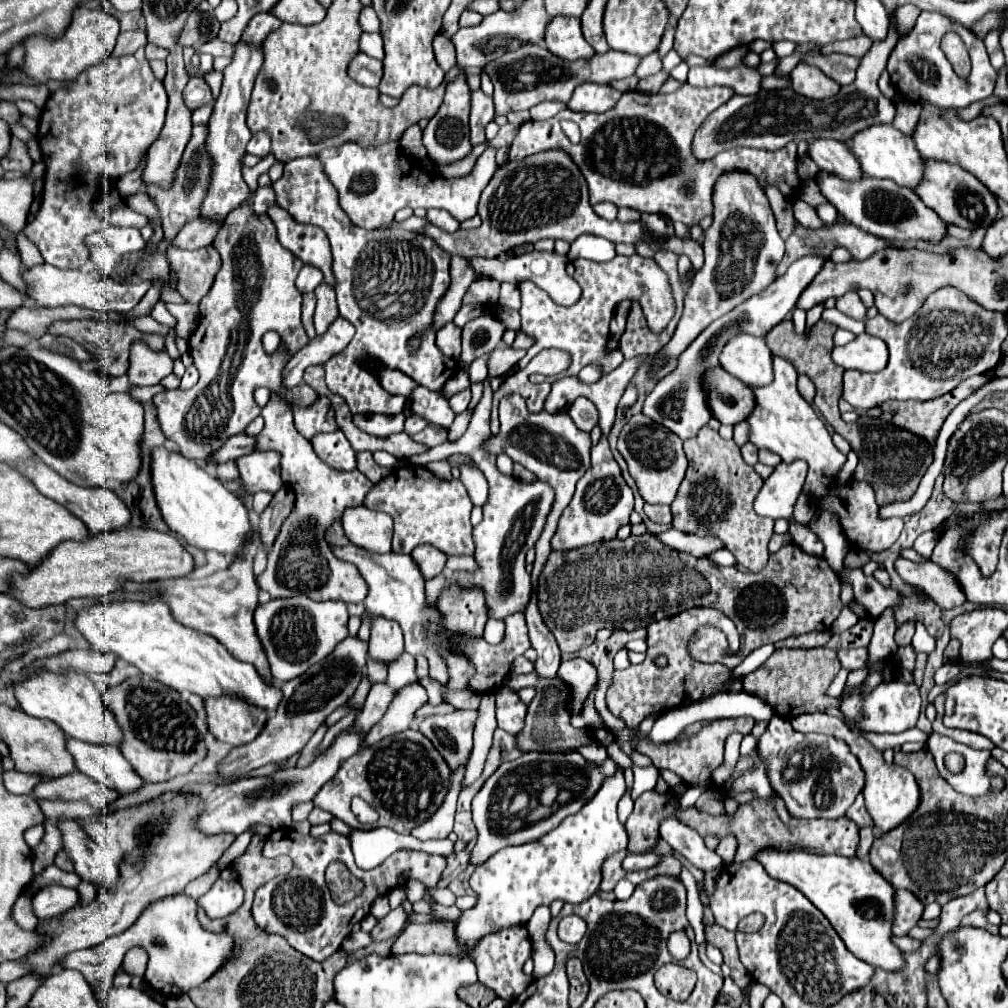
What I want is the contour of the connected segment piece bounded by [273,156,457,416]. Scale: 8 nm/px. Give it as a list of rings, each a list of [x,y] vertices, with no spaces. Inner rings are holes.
[[[307,156],[307,158],[297,158],[285,164],[283,176],[273,184],[275,194],[277,194],[277,204],[285,208],[297,222],[301,224],[313,224],[319,226],[329,242],[331,242],[331,252],[333,252],[333,278],[337,282],[337,304],[339,304],[339,314],[349,320],[357,334],[351,340],[351,344],[329,358],[323,368],[327,374],[327,388],[349,404],[351,414],[387,414],[387,416],[397,416],[405,410],[407,398],[403,396],[393,396],[383,390],[379,384],[377,374],[371,370],[369,364],[381,364],[391,370],[401,370],[413,380],[417,380],[421,386],[427,386],[429,390],[439,390],[457,370],[457,362],[449,356],[445,356],[437,346],[435,346],[435,328],[433,328],[433,318],[435,318],[435,308],[439,298],[447,292],[449,288],[449,264],[451,264],[451,254],[445,254],[431,238],[415,234],[415,232],[403,232],[403,230],[365,230],[355,226],[341,210],[337,202],[337,190],[331,186],[327,176],[323,174],[321,162],[317,156]],[[389,246],[391,250],[391,260],[381,260],[377,256],[377,248]],[[413,336],[421,338],[421,344],[417,350],[409,348],[409,340]]]

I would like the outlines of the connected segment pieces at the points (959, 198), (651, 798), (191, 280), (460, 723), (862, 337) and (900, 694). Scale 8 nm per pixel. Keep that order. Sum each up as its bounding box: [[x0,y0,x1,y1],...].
[[915,160,997,230],[625,792,677,852],[167,246,221,304],[419,710,477,770],[833,334,889,372],[841,680,921,732]]

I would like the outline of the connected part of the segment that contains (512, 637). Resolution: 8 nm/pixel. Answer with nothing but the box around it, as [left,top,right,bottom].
[453,614,531,694]

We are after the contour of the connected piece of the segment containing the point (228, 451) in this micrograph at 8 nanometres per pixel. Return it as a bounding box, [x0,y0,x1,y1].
[205,434,255,468]

